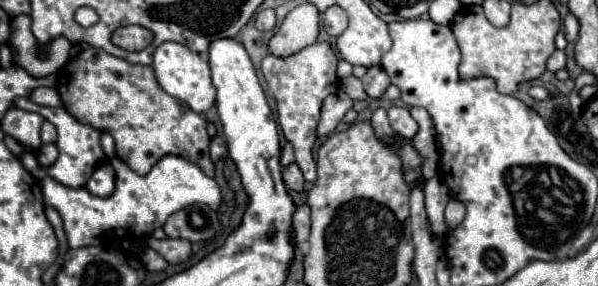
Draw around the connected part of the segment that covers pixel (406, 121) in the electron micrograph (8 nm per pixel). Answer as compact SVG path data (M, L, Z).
M390 107L388 119L390 119L392 129L404 139L414 139L414 135L418 133L418 123L412 119L410 111L404 107Z

